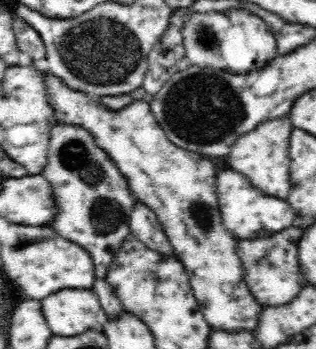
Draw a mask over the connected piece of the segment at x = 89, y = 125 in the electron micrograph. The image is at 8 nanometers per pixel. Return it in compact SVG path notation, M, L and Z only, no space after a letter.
M50 70L42 74L44 74L44 88L46 88L48 103L54 110L56 123L80 126L90 133L96 146L112 158L118 171L128 182L128 188L137 202L146 205L156 214L161 228L171 243L172 255L184 266L200 311L212 329L228 332L248 330L253 333L257 329L256 323L258 323L260 311L265 306L258 303L250 293L244 280L245 271L242 261L237 255L238 239L223 225L217 203L216 167L208 159L204 159L204 165L202 165L200 155L180 149L174 143L170 143L162 127L152 115L148 99L135 100L127 106L110 109L103 103L99 103L98 97L68 87L63 79L53 75Z

